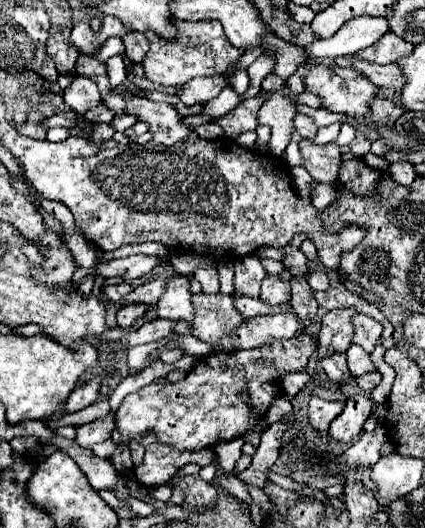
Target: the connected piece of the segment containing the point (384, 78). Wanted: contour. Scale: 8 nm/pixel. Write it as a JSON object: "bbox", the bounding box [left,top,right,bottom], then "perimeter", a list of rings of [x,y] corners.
{"bbox":[335,56,407,92],"perimeter":[[[339,56],[335,58],[335,62],[337,66],[347,66],[347,68],[355,68],[363,72],[377,88],[389,88],[389,90],[399,92],[407,84],[407,78],[403,76],[397,64],[381,66],[375,62],[355,62],[355,58],[349,58],[349,56]]]}

